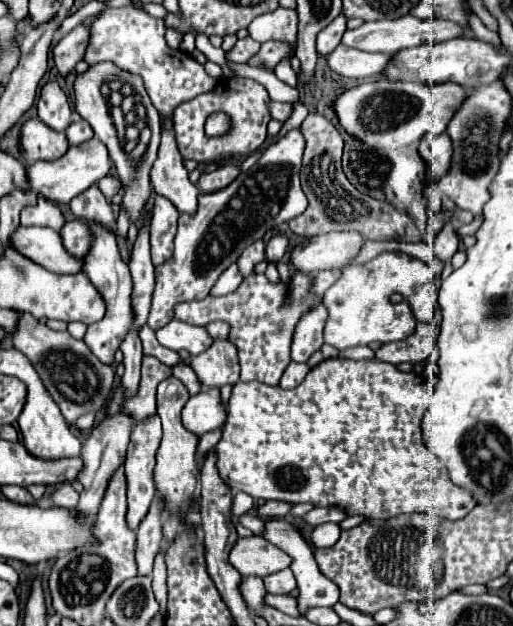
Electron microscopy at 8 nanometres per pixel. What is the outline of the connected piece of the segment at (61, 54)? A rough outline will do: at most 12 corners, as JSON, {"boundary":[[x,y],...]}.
{"boundary":[[90,20],[76,26],[52,50],[62,78],[84,58]]}

